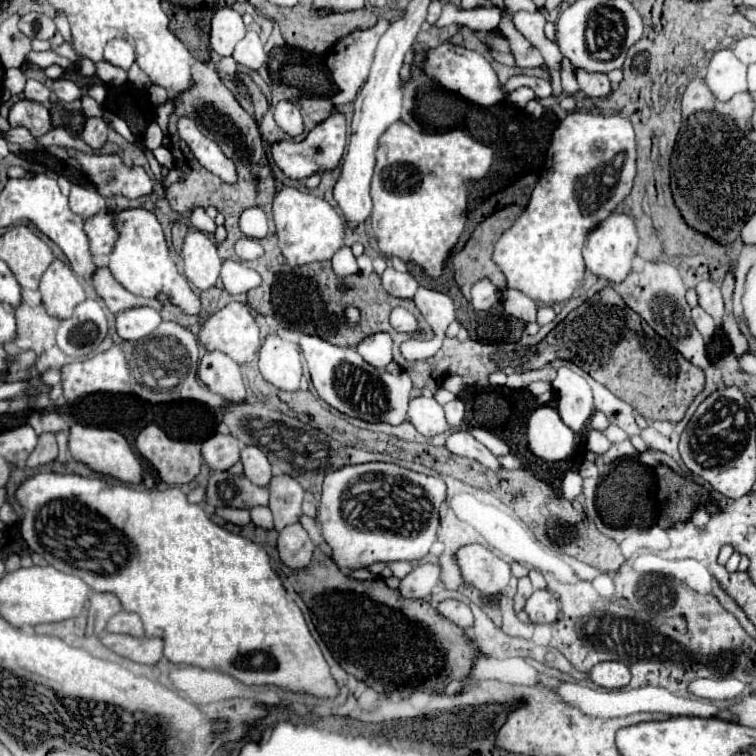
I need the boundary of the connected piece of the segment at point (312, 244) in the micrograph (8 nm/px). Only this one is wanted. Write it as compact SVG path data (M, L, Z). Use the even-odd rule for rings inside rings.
M281 188L273 200L273 220L283 248L283 256L291 266L303 266L317 260L331 260L345 246L345 220L323 198L301 192L297 188Z

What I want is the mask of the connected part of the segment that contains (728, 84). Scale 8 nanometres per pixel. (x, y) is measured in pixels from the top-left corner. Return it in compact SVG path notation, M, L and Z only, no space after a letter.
M719 50L709 62L705 82L711 88L711 92L725 102L733 94L747 90L745 76L747 66L731 50Z

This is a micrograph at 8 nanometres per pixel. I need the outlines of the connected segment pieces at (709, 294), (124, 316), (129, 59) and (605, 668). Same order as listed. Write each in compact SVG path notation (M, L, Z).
M711 280L699 282L697 296L699 296L699 306L719 322L723 316L723 298L721 298L719 284L715 284Z
M149 306L129 308L115 316L115 326L123 340L139 340L149 336L159 326L159 312Z
M115 38L105 46L105 60L111 62L113 66L129 70L131 64L135 62L135 50L127 40Z
M599 662L589 672L589 678L601 688L615 690L615 688L623 688L629 684L631 672L623 662Z

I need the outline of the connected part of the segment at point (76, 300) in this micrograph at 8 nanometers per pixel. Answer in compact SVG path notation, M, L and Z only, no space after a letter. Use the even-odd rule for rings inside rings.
M55 260L41 276L39 292L47 312L59 320L67 320L71 312L85 300L85 290L73 270L63 262Z

